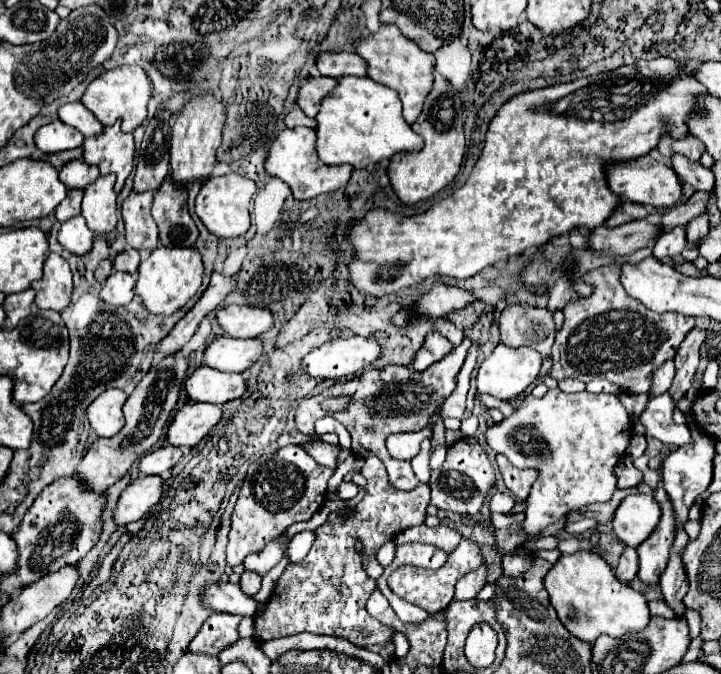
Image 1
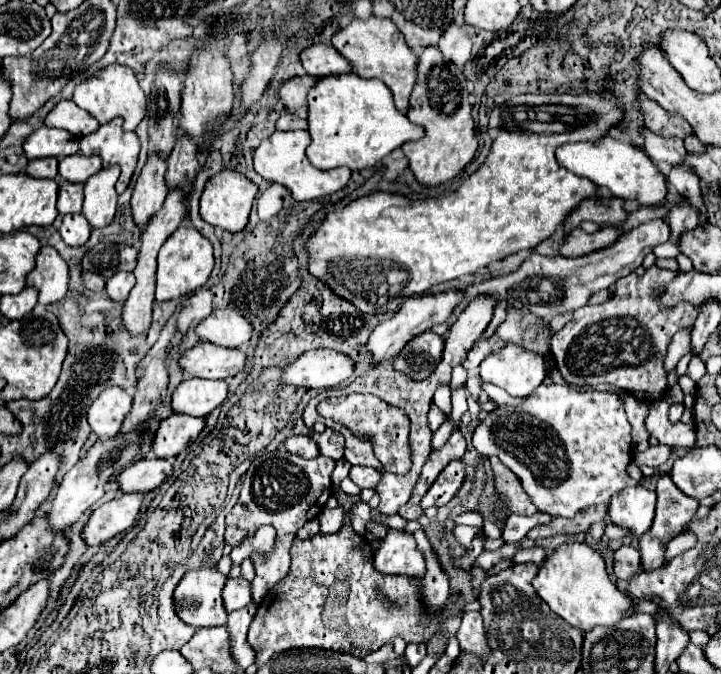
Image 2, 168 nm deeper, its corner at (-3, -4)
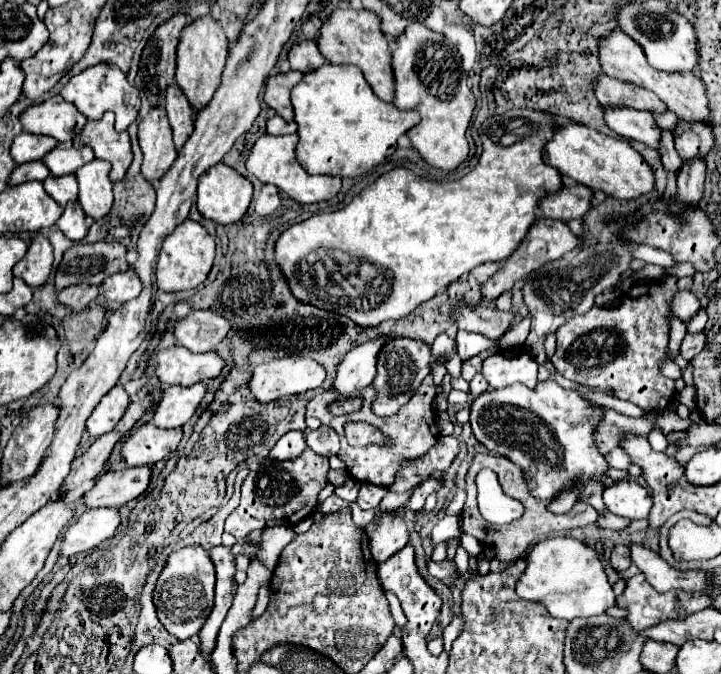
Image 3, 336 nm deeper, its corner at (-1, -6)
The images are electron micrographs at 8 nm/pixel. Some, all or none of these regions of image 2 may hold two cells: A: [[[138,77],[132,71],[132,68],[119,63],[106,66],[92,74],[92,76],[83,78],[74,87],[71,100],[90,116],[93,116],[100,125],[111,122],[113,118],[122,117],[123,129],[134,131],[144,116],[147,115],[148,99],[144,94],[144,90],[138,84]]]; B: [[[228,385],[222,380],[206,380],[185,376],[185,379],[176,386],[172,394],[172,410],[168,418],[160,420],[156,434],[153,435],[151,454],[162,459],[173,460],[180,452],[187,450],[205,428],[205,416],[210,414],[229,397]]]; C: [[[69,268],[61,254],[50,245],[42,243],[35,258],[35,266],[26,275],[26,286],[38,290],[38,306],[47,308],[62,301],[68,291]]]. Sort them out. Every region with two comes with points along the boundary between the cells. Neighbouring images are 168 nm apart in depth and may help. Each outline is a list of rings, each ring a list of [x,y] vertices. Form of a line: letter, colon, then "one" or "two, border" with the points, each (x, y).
A: one
B: two, border (174, 413), (186, 413), (204, 418)
C: one

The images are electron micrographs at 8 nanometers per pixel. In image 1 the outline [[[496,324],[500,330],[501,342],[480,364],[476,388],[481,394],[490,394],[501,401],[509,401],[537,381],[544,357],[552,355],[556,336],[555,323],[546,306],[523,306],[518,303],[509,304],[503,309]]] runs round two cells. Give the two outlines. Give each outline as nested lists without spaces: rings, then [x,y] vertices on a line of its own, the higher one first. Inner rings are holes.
[[[509,304],[496,322],[502,344],[519,348],[527,346],[543,357],[552,355],[556,329],[553,315],[544,305]]]
[[[499,343],[478,368],[477,391],[481,394],[490,394],[501,401],[512,400],[537,381],[543,359],[540,352],[527,346],[513,348]]]

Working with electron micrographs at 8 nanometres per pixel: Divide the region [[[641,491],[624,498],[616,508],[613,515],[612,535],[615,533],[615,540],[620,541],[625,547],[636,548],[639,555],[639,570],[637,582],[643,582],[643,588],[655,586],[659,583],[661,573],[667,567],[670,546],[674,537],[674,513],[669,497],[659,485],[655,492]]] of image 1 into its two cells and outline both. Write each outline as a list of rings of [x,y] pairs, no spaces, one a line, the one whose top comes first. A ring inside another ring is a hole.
[[[662,485],[653,493],[661,507],[661,518],[651,537],[636,549],[639,555],[637,582],[640,583],[641,580],[643,588],[659,583],[661,573],[667,567],[674,537],[674,513],[669,497]]]
[[[641,491],[624,498],[613,515],[612,535],[625,547],[636,548],[657,529],[661,518],[661,507],[653,492]]]

